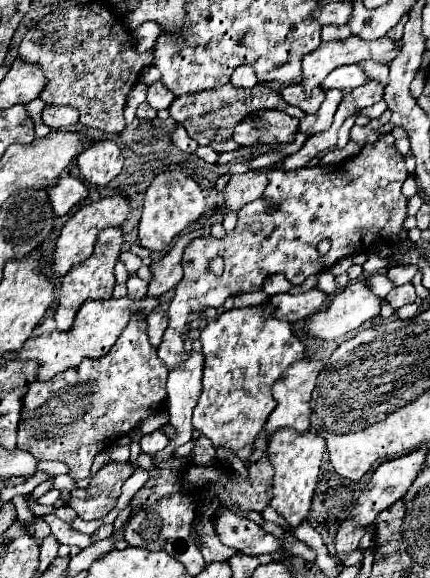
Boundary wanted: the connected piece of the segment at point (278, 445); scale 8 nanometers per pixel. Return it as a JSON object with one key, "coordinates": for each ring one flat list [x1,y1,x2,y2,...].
{"coordinates":[[281,428,269,436,267,456,275,468,271,506,287,520,289,526,297,526,299,522,303,522,303,518,311,508,311,496,317,484,323,452,325,452,325,440,309,430,295,432,289,428]]}

